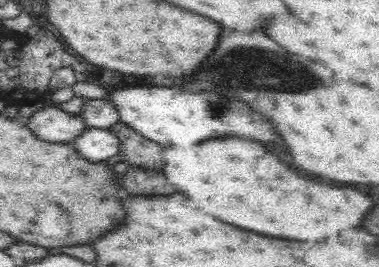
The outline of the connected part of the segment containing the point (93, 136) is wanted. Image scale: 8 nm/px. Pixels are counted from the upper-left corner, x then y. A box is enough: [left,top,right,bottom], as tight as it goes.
[67,126,119,163]

